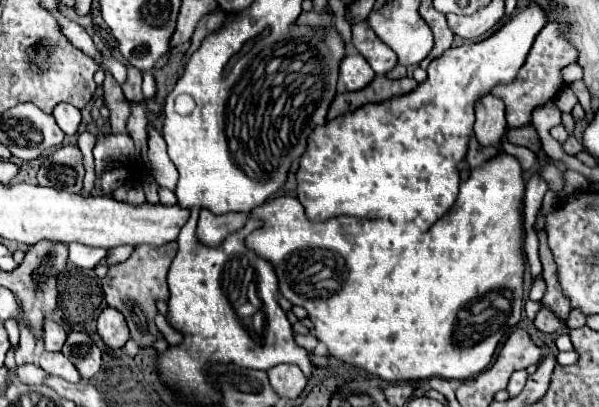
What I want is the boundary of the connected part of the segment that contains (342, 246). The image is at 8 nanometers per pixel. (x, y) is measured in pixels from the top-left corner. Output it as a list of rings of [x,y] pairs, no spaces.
[[[497,155],[493,161],[487,161],[487,165],[473,169],[469,179],[461,183],[461,193],[455,201],[455,205],[433,225],[433,231],[427,233],[427,239],[421,239],[421,243],[415,243],[409,249],[397,249],[397,247],[385,247],[383,239],[385,235],[371,233],[371,243],[369,243],[369,229],[377,229],[375,219],[355,219],[355,217],[333,217],[329,221],[321,223],[311,223],[305,213],[303,205],[299,203],[297,197],[275,197],[267,201],[265,205],[259,205],[251,209],[249,213],[225,213],[225,215],[213,215],[207,209],[199,211],[199,223],[197,223],[197,239],[199,243],[207,247],[219,247],[223,239],[235,231],[239,231],[249,217],[259,219],[263,225],[255,229],[251,235],[245,237],[247,249],[255,251],[257,257],[269,261],[275,269],[275,275],[279,279],[279,293],[289,299],[293,305],[301,305],[307,309],[311,323],[315,325],[315,337],[327,347],[329,355],[341,359],[343,363],[355,365],[361,371],[367,371],[371,375],[377,375],[381,381],[387,383],[417,383],[423,379],[431,377],[443,377],[443,379],[457,379],[465,381],[481,371],[485,371],[493,359],[493,353],[497,349],[497,343],[519,323],[521,313],[523,313],[523,255],[521,255],[521,201],[523,201],[523,177],[521,177],[521,165],[517,163],[515,157],[511,155]]]

